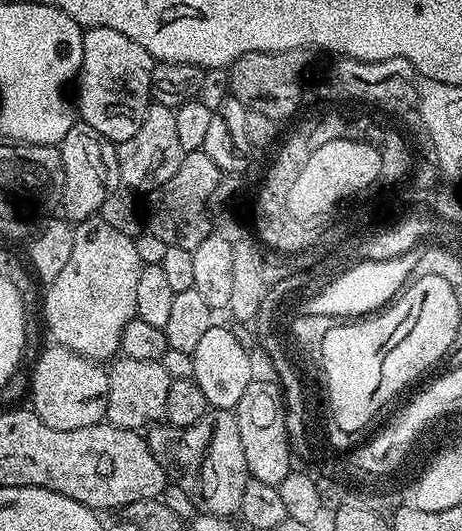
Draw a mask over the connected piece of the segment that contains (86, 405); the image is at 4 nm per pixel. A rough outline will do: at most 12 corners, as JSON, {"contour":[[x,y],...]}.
{"contour":[[50,344],[32,409],[48,428],[106,417],[107,367]]}

